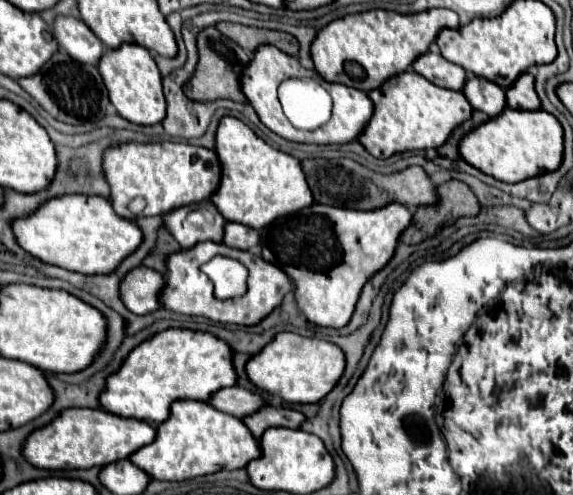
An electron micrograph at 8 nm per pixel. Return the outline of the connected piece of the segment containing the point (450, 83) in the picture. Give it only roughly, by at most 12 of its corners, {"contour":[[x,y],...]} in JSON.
{"contour":[[437,50],[421,54],[413,70],[429,82],[461,90],[467,72]]}

